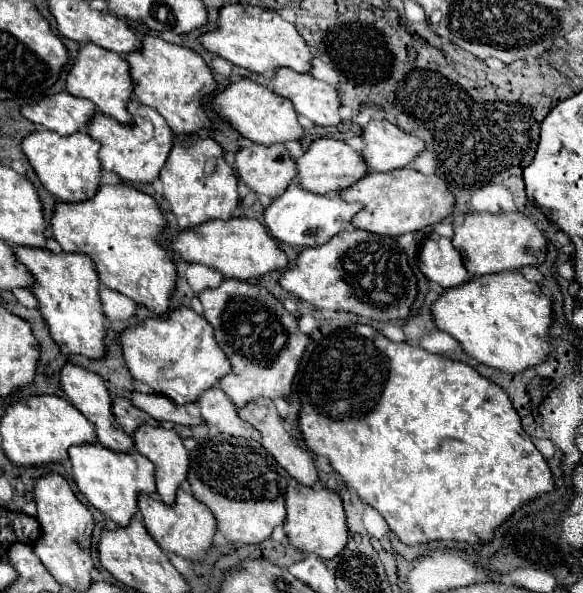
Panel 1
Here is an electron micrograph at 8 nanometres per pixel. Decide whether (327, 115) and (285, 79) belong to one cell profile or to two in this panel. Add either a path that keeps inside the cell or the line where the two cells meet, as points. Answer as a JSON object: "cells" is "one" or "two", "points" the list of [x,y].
{"cells":"one","points":[[328,114]]}

